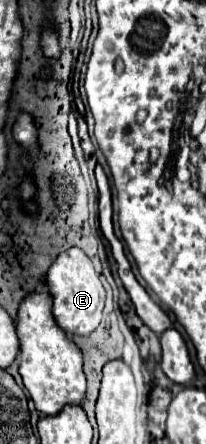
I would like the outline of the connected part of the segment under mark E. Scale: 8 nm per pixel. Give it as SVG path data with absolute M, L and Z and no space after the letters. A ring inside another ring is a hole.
M77 247L63 251L47 271L47 291L53 295L53 317L69 335L89 335L97 329L105 305L105 289L93 269L91 259Z

